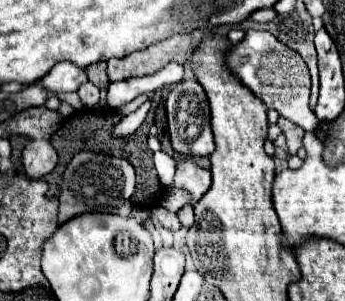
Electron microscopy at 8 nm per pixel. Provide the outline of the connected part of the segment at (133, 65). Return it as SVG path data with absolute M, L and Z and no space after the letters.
M189 34L171 36L141 52L133 52L125 58L111 58L109 60L109 76L111 82L119 82L131 76L151 76L159 72L167 62L185 64L191 50Z

